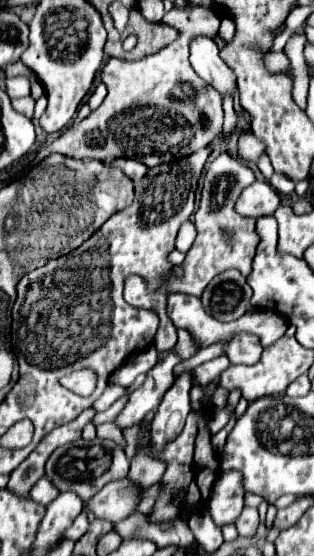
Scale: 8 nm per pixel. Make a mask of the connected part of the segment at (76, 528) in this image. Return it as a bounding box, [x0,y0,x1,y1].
[63,512,89,540]

